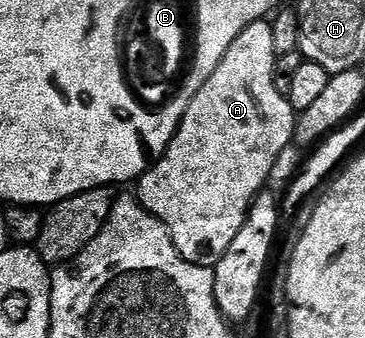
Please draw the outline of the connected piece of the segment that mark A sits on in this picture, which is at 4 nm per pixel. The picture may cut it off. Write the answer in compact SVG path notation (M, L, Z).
M259 21L244 28L216 65L216 73L192 97L168 149L137 180L138 202L168 229L183 257L201 267L213 269L228 253L228 245L236 241L254 199L269 184L266 182L278 163L278 154L295 138L296 112L290 100L276 89L275 64L270 25Z

